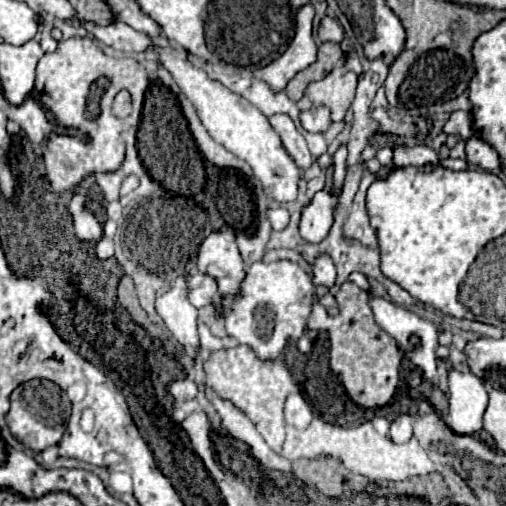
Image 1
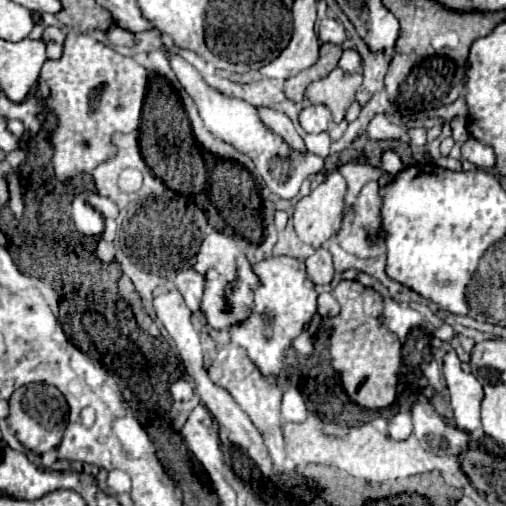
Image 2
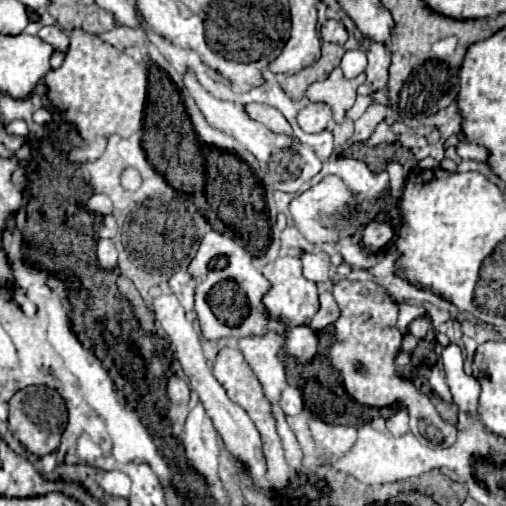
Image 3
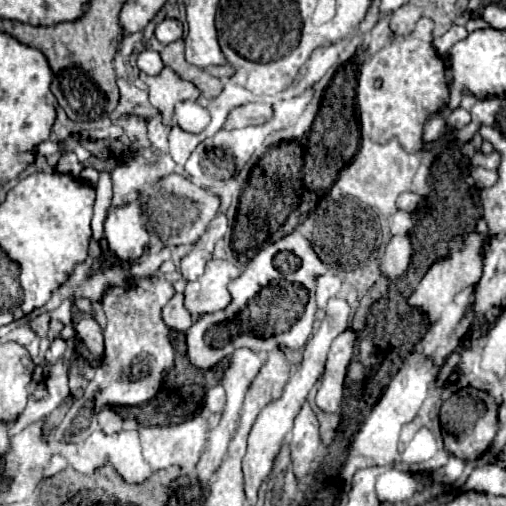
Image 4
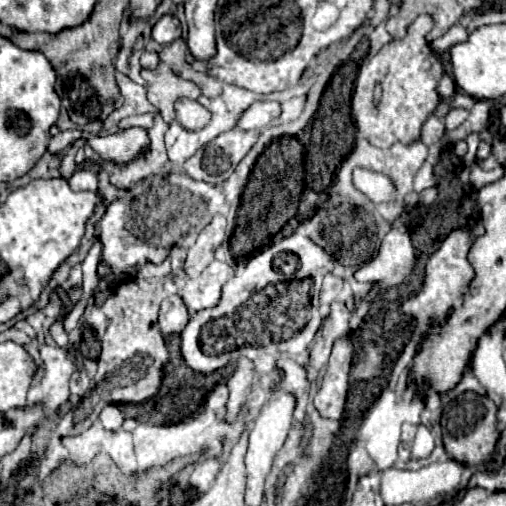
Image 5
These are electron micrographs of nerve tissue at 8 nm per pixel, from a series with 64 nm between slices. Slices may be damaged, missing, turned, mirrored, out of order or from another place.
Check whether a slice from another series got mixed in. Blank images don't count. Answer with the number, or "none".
none

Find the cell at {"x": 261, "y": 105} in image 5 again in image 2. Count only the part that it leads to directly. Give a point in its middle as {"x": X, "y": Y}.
{"x": 280, "y": 124}

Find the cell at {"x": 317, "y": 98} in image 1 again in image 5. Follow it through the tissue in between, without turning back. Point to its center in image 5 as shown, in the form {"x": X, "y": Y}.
{"x": 164, "y": 88}

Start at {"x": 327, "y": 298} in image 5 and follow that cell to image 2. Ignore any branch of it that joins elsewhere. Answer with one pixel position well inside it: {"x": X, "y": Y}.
{"x": 190, "y": 285}

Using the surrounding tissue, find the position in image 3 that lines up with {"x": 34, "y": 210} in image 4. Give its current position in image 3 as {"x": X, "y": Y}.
{"x": 471, "y": 210}

